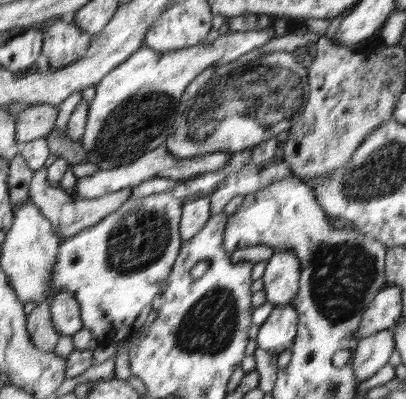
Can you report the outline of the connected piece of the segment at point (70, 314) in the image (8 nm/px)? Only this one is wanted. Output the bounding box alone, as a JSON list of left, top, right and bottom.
[49,292,84,336]

